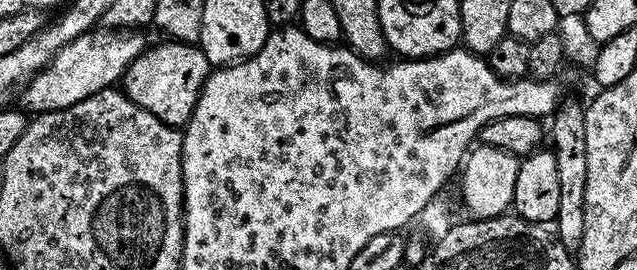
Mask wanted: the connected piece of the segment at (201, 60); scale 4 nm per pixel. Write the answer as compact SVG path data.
M163 42L144 47L143 53L125 70L121 91L137 106L149 110L161 122L172 126L186 125L197 106L197 98L207 81L213 65L207 61L198 44Z

